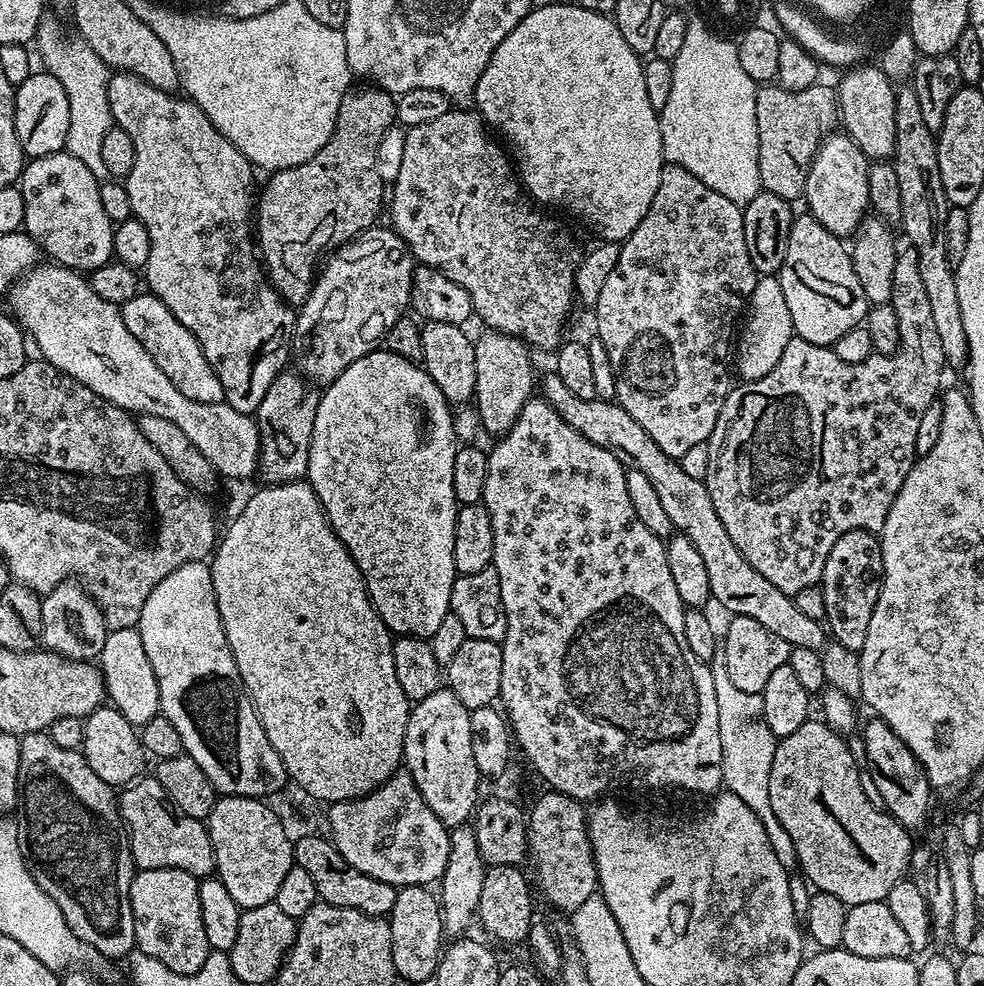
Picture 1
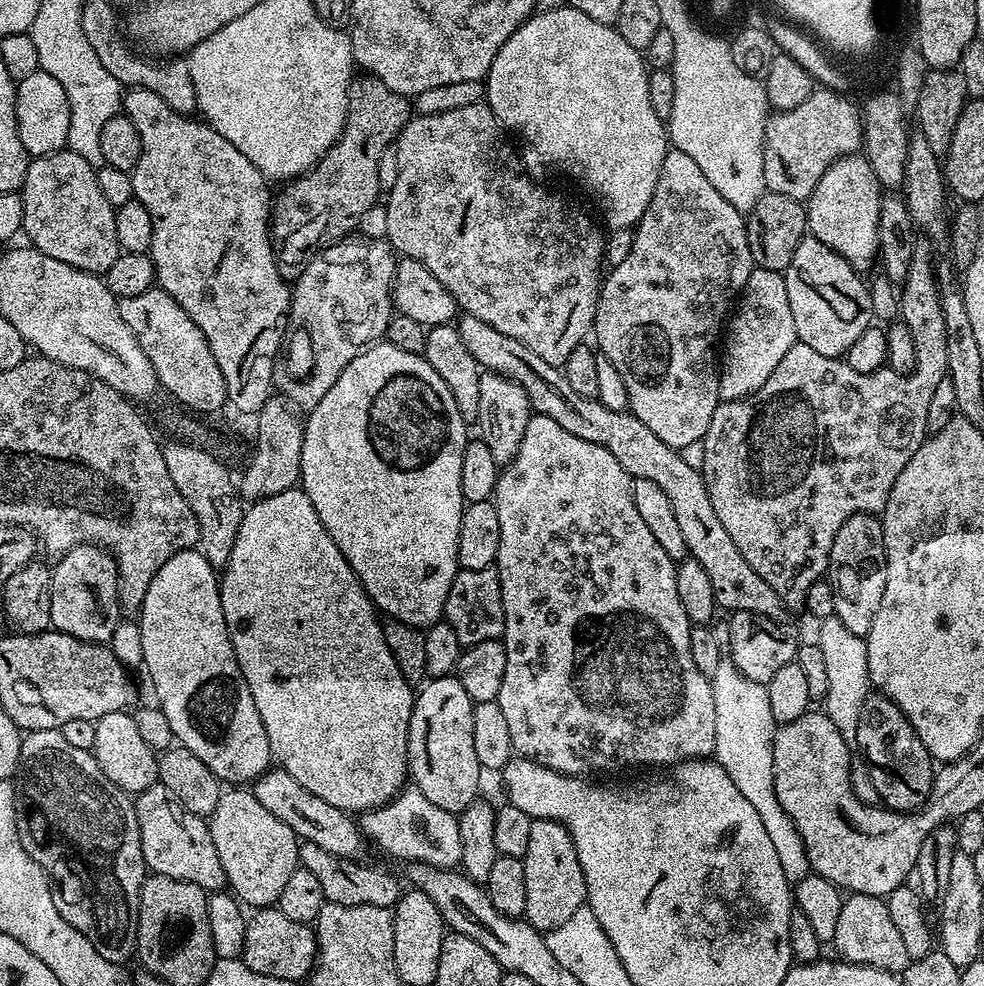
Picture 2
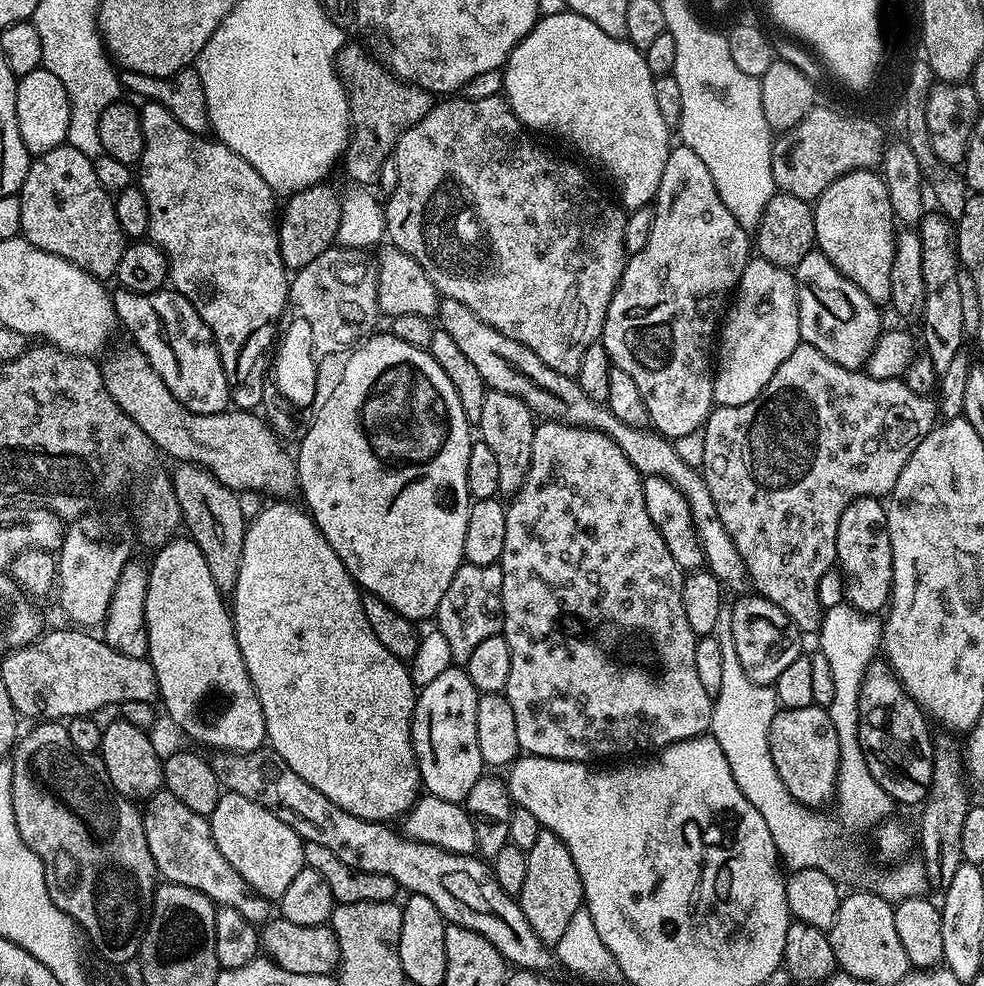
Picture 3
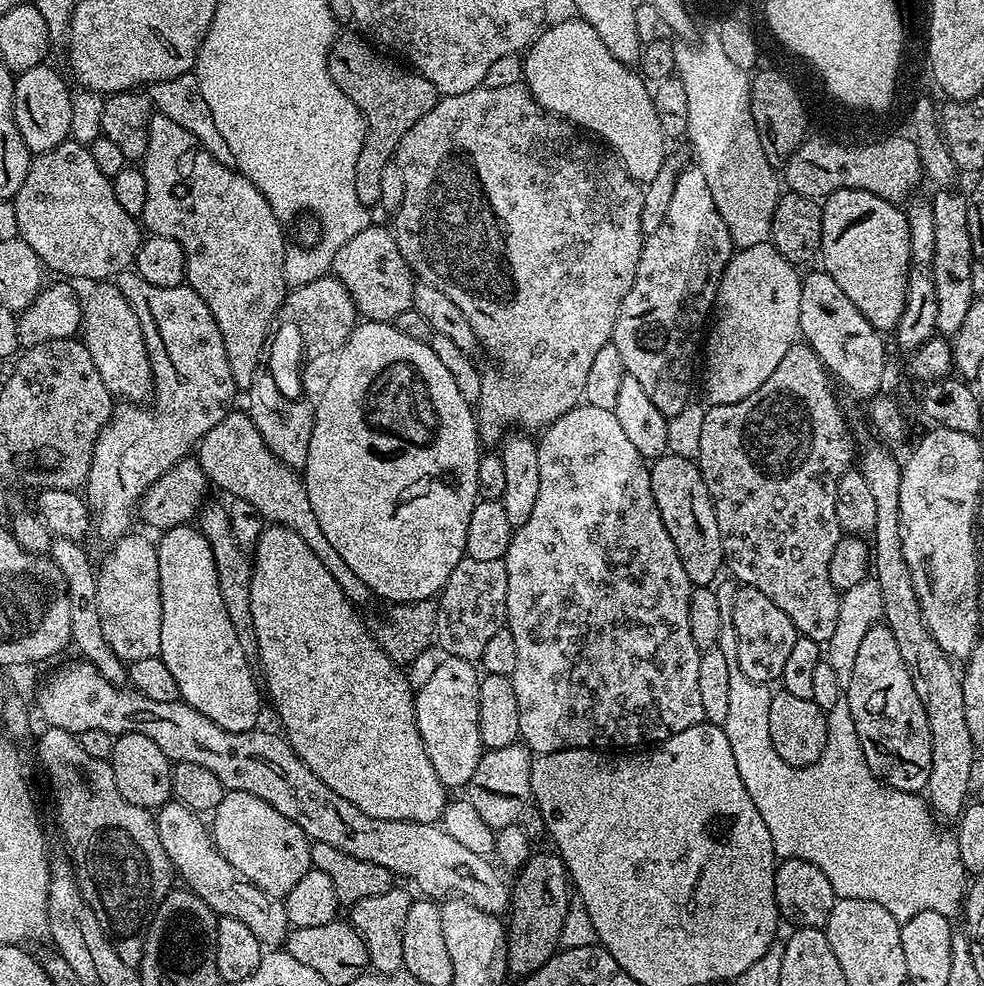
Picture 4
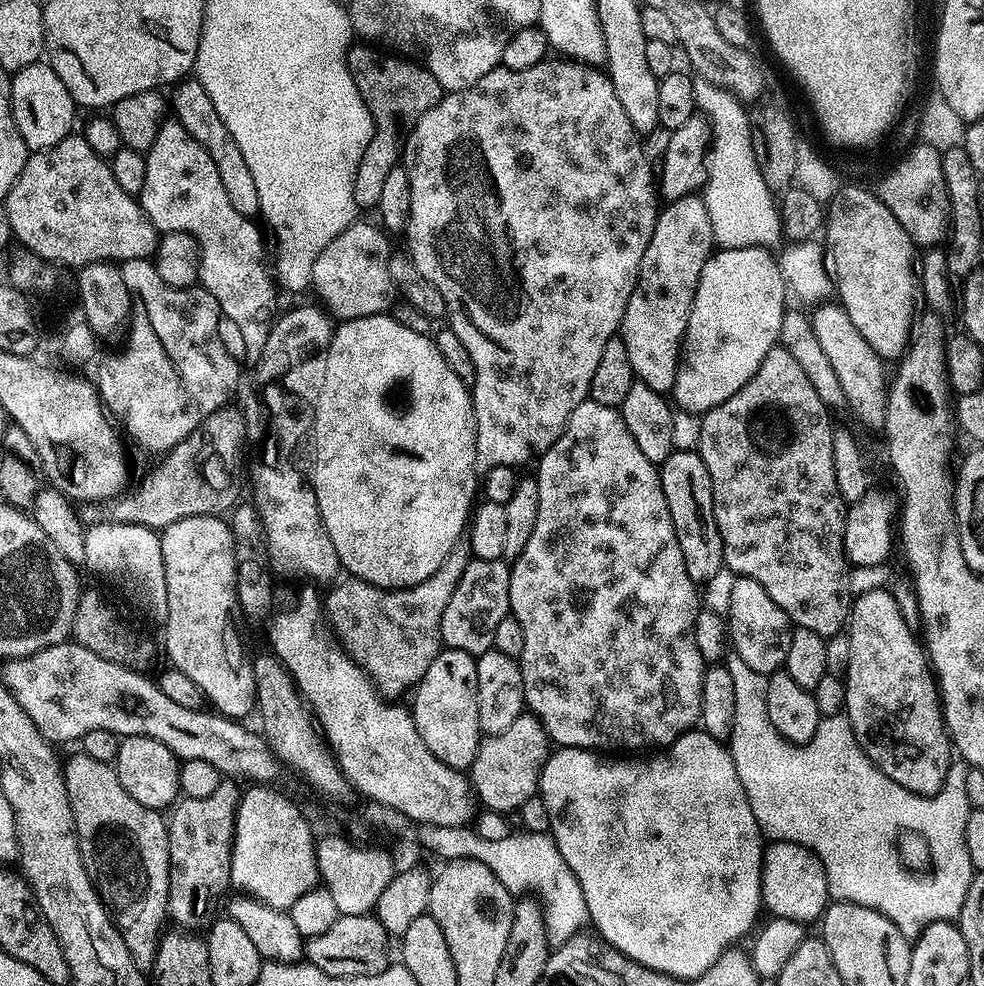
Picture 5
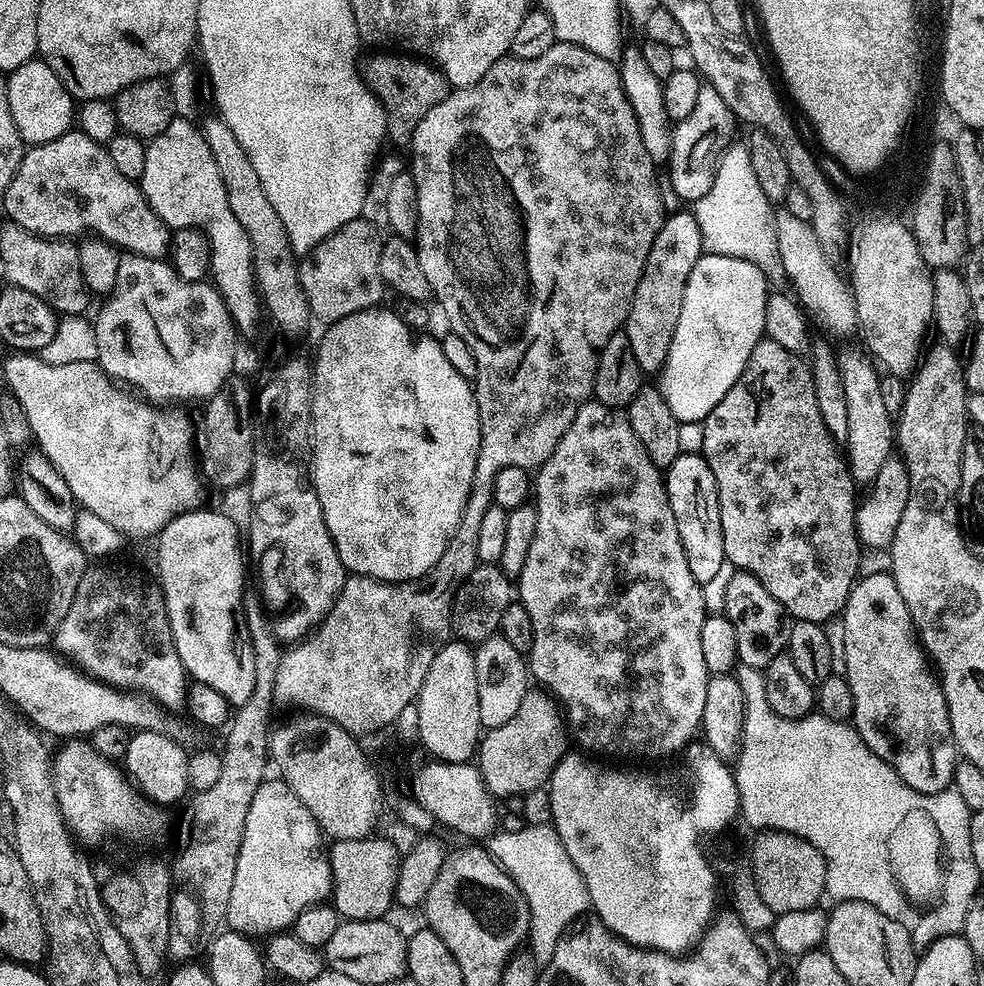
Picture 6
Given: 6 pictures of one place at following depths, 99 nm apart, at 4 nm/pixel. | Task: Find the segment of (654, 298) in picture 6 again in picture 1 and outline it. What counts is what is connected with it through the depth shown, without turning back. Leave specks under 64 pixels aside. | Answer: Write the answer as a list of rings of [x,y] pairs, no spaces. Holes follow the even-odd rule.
[[[665,163],[662,174],[658,178],[658,191],[654,194],[654,202],[650,202],[650,210],[646,210],[646,218],[642,218],[642,222],[638,222],[638,226],[620,244],[617,265],[610,271],[606,282],[602,285],[594,313],[596,313],[595,335],[602,342],[602,346],[608,348],[612,369],[616,375],[615,403],[624,407],[626,414],[630,414],[630,418],[634,418],[634,422],[638,422],[638,426],[642,426],[642,430],[646,430],[646,434],[650,434],[650,438],[658,442],[658,450],[662,450],[667,456],[678,458],[686,454],[686,450],[705,443],[708,435],[714,430],[714,422],[718,422],[718,414],[730,391],[728,372],[730,376],[730,349],[734,344],[734,333],[737,331],[738,321],[745,311],[757,279],[758,274],[746,250],[744,214],[741,205],[730,202],[730,198],[722,198],[718,190],[710,190],[706,182],[694,178],[694,174],[690,174],[690,170],[686,170],[682,165]]]

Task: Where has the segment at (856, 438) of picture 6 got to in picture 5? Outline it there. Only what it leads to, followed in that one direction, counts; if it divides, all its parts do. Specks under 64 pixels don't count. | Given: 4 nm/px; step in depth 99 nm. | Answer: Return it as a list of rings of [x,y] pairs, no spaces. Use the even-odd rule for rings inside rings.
[[[817,303],[811,309],[810,319],[818,343],[826,353],[826,358],[830,358],[834,374],[838,374],[838,383],[842,386],[842,390],[846,390],[848,408],[866,424],[883,425],[886,418],[890,376],[882,372],[883,362],[874,346],[870,346],[870,342],[866,342],[866,338],[858,334],[858,326],[850,322],[850,314],[846,314],[846,310],[840,307],[839,303]]]

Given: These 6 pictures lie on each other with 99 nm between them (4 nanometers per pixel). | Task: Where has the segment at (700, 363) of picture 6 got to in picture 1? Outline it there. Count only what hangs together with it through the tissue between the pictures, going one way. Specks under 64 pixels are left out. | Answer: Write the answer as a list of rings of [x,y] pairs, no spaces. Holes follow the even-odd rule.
[[[760,276],[746,305],[746,315],[734,344],[734,372],[747,382],[766,378],[774,366],[782,358],[782,350],[794,338],[790,309],[786,306],[786,294],[782,294],[782,286],[776,276]]]

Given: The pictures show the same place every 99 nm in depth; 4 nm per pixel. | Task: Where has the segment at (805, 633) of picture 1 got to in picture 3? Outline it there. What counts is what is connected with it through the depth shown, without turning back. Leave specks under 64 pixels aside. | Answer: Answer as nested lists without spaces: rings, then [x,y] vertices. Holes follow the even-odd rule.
[[[445,296],[439,301],[438,328],[439,331],[450,334],[451,340],[462,349],[462,354],[466,354],[467,360],[475,366],[478,374],[482,374],[482,382],[486,382],[491,391],[505,392],[526,402],[529,410],[545,421],[574,424],[577,428],[592,428],[595,432],[604,432],[619,446],[622,454],[630,458],[641,476],[661,476],[669,480],[688,499],[696,533],[702,542],[707,571],[714,573],[722,582],[745,579],[742,558],[738,550],[734,550],[732,539],[726,534],[726,528],[718,518],[714,498],[710,498],[710,490],[703,475],[697,469],[686,466],[682,458],[678,458],[675,443],[671,439],[652,430],[641,430],[626,426],[626,422],[618,422],[618,418],[614,418],[607,406],[586,398],[573,377],[564,376],[558,370],[546,366],[546,362],[542,362],[542,358],[534,354],[534,350],[522,346],[522,342],[514,342],[514,338],[506,338],[506,334],[482,322],[482,318],[478,318],[454,298]]]

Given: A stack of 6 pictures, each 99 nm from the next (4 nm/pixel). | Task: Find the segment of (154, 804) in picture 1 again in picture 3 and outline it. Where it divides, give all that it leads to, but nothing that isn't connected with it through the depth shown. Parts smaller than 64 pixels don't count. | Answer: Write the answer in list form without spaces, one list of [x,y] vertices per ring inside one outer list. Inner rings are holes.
[[[161,790],[148,797],[142,808],[144,829],[146,830],[146,846],[150,846],[150,854],[156,863],[156,871],[169,884],[190,886],[190,890],[198,890],[206,894],[213,904],[238,910],[242,918],[252,924],[263,926],[273,919],[274,904],[265,896],[259,896],[249,884],[222,858],[222,850],[212,837],[212,826],[207,816],[194,814],[183,802],[178,802],[174,794]]]

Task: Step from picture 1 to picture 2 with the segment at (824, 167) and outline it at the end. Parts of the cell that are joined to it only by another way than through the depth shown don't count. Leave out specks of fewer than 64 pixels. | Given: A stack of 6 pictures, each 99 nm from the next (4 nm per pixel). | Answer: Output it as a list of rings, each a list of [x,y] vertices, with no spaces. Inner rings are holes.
[[[853,154],[835,160],[818,178],[818,186],[808,195],[808,232],[818,242],[826,242],[830,250],[842,254],[857,270],[865,270],[875,261],[880,247],[878,210],[882,189],[870,162],[863,155]]]

